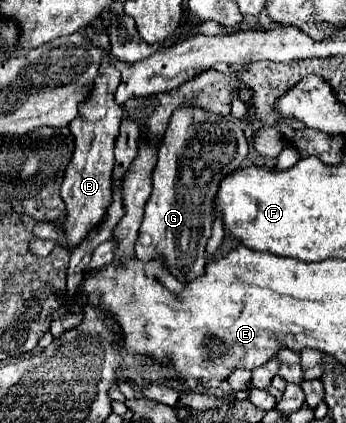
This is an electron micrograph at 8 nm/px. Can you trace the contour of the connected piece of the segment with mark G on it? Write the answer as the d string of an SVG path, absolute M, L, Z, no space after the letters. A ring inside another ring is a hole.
M197 107L177 109L163 135L157 165L153 169L153 193L145 205L145 219L135 243L141 261L163 255L169 271L179 279L201 275L207 259L205 245L215 219L213 203L221 179L231 175L245 159L249 143L241 123L233 117L205 113Z

